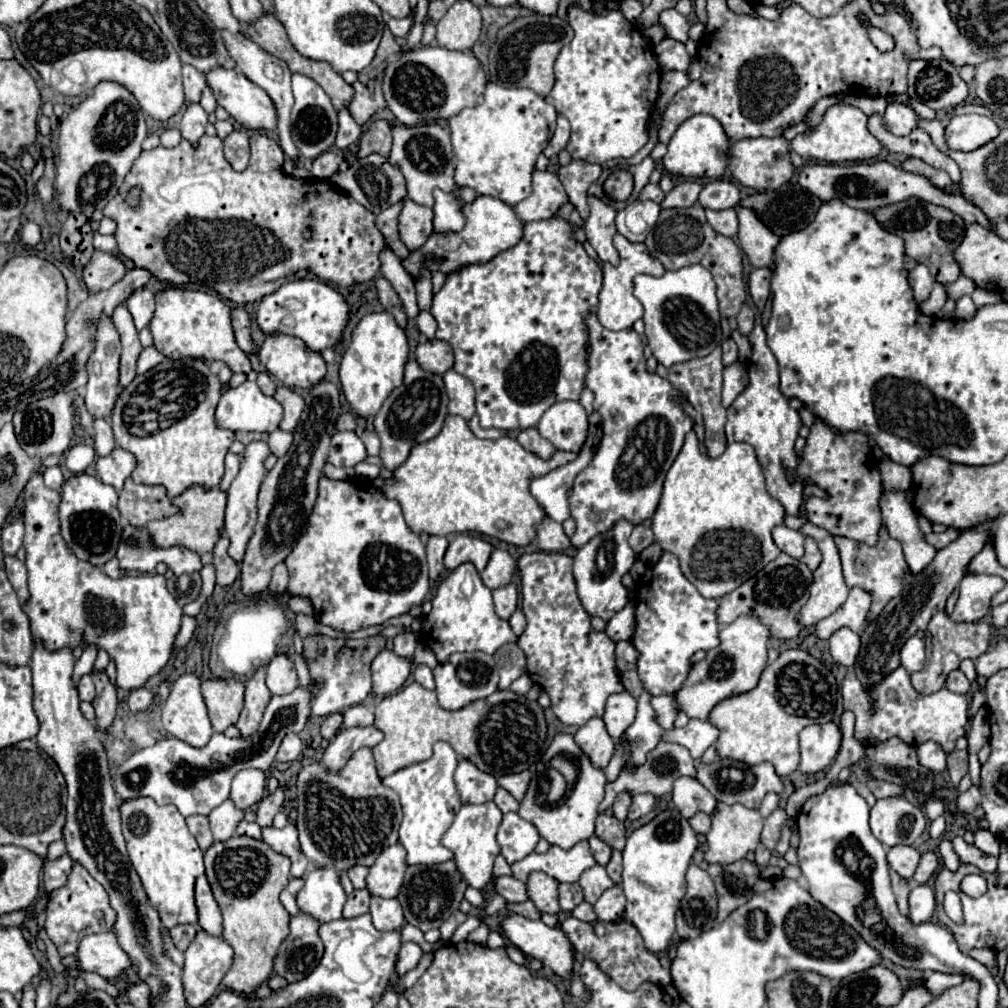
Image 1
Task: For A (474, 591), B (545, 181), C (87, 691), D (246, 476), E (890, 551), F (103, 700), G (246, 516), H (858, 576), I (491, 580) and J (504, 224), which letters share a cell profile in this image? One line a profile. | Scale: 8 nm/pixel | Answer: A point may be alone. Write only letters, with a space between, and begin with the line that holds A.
A
B
C
D G
E H
F
I
J

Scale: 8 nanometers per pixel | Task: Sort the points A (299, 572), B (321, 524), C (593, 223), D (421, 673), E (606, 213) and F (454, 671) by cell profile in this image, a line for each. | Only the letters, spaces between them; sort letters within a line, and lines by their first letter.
A B
C E
D
F

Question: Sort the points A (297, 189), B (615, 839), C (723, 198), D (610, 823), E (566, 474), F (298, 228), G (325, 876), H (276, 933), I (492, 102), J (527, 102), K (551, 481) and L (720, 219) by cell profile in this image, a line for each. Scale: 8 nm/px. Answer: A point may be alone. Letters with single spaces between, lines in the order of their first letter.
A F
B D
C
E K
G
H
I J
L

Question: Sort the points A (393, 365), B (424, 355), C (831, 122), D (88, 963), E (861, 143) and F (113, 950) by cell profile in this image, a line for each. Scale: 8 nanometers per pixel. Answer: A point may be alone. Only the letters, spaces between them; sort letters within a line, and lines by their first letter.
A
B
C E
D F

